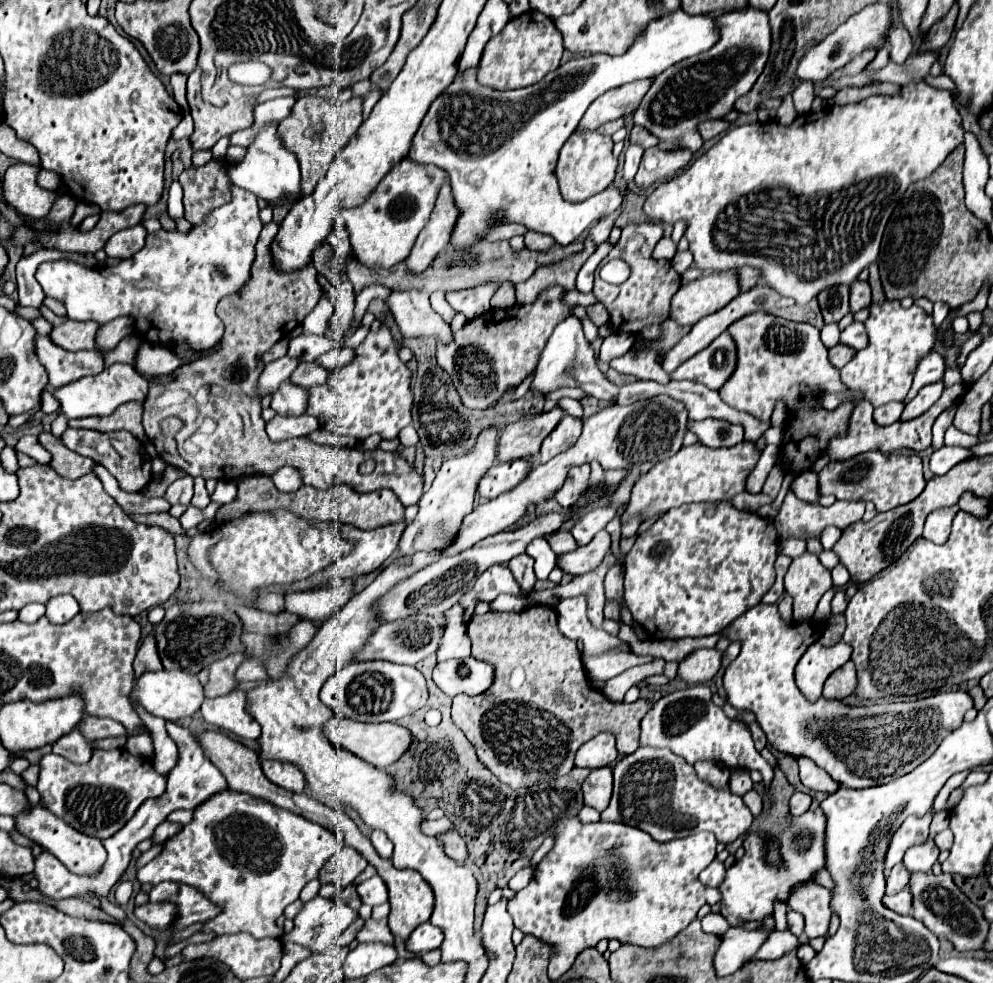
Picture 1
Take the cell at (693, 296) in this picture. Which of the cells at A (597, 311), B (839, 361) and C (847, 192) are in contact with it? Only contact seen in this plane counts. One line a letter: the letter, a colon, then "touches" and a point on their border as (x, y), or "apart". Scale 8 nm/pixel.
A: apart
B: apart
C: touches (720, 271)

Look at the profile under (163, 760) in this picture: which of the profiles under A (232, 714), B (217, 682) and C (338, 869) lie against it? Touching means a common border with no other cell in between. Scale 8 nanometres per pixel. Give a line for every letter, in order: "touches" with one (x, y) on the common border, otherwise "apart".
A: apart
B: apart
C: apart

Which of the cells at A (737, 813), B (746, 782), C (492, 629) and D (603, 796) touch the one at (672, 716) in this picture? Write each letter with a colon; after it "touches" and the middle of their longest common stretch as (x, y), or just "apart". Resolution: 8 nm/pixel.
A: touches (670, 751)
B: touches (742, 767)
C: touches (640, 724)
D: apart

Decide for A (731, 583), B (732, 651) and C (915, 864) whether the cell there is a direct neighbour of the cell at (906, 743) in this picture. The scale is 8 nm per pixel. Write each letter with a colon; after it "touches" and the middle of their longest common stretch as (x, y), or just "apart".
A: touches (740, 615)
B: touches (736, 656)
C: apart

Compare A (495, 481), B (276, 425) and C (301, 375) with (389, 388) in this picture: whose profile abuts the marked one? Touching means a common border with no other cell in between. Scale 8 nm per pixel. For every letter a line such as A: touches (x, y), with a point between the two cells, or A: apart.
A: apart
B: touches (313, 416)
C: touches (320, 384)

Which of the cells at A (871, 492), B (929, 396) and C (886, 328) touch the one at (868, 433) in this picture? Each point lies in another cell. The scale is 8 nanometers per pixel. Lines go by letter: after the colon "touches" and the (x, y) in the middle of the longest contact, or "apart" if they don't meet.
A: touches (866, 452)
B: touches (927, 409)
C: touches (867, 402)

